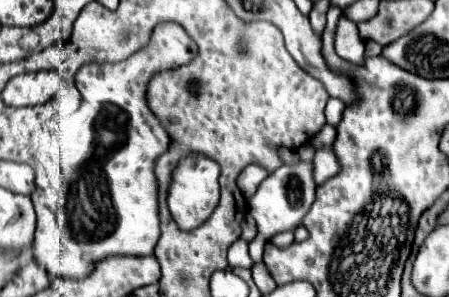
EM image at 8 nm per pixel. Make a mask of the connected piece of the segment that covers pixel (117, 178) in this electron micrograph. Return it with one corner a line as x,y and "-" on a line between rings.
160,24
154,34
152,34
152,42
136,52
134,56
130,56
128,60
122,60
118,64
86,64
80,68
80,72
76,74
76,86
82,94
82,104
78,110
88,110
84,112
82,116
76,116
76,118
82,118
82,120
72,120
72,124
64,124
64,128
54,128
54,130
48,130
48,134
44,136
44,142
40,144
38,152
34,154
34,158
30,160
30,164
34,166
34,174
36,174
36,188
32,192
32,202
36,206
36,216
38,216
38,224
36,224
36,238
34,238
34,246
32,246
32,252
34,252
34,258
54,276
60,276
60,278
72,278
72,280
82,280
86,276
90,276
90,272
96,268
98,262
110,258
110,256
122,256
122,254
152,254
154,252
154,246
160,238
160,210
158,210
158,180
154,176
154,168
156,168
156,160
158,156
162,156
166,150
168,150
168,144
170,144
170,138
166,134
166,130
162,128
160,120
152,114
152,110
146,106
146,86
150,82
150,78
160,72
160,70
166,70
166,68
174,68
174,66
182,66
186,62
190,62
192,58
196,56
196,44
190,40
190,36
178,26
178,24

